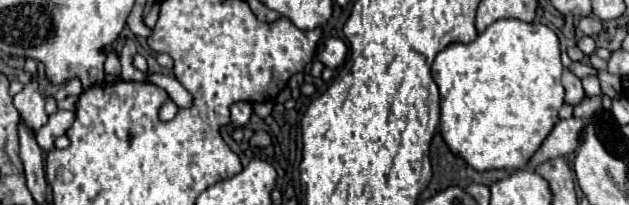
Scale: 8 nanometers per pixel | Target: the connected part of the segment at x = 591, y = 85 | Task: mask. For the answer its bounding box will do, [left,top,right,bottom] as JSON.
[582,75,602,97]

